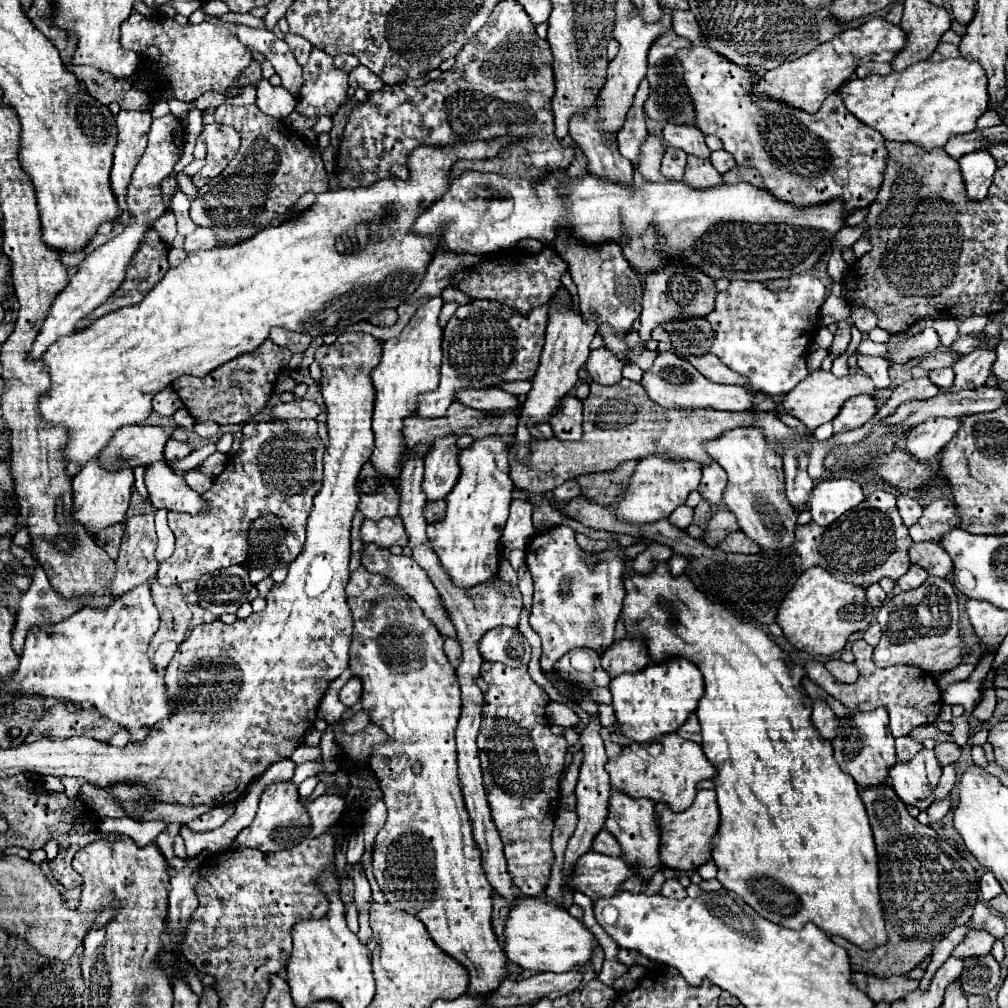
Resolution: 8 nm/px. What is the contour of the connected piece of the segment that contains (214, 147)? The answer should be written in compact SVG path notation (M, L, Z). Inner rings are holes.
M204 125L202 133L206 135L206 167L192 177L196 187L204 187L212 177L218 177L240 147L240 135L228 125Z

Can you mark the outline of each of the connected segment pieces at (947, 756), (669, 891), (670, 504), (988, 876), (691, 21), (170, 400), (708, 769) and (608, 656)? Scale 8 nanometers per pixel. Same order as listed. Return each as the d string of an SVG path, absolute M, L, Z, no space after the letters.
M938 743L936 749L934 749L934 753L936 753L936 759L940 761L940 765L946 767L946 765L958 761L960 747L956 743Z
M668 879L660 891L660 895L664 897L674 897L674 899L682 899L682 885L676 879Z
M644 457L638 463L626 495L616 503L616 515L624 523L652 523L666 519L700 483L700 465L696 461L668 461L668 457Z
M988 871L988 873L984 873L982 879L980 879L980 891L982 891L984 901L990 901L990 899L994 899L994 897L1002 891L1002 887L1000 887L1000 883L996 881L996 877Z
M672 9L672 29L676 31L676 35L690 39L692 43L702 41L702 33L698 31L698 23L692 15L692 11L680 11L680 9Z
M166 387L164 391L154 395L152 405L154 405L156 413L160 413L164 417L172 417L182 407L182 401L180 401L180 397L176 397L176 391L172 387Z
M678 733L664 735L660 739L662 751L660 755L650 755L648 745L626 745L622 753L614 759L608 759L608 773L610 773L610 783L612 789L624 791L632 799L646 797L654 803L668 803L668 807L676 813L688 809L698 793L698 783L704 779L710 779L718 771L714 765L706 759L702 753L702 747L678 737Z
M642 639L616 641L604 655L602 655L602 669L610 675L610 679L618 677L620 673L640 671L650 665L650 655L646 643Z

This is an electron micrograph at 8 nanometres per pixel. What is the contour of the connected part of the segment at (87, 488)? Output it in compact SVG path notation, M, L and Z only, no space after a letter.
M92 459L72 479L72 515L90 535L104 531L110 525L122 523L126 517L126 509L128 509L130 493L134 485L134 475L126 463L120 467L122 467L120 473L108 473L96 463L96 459Z

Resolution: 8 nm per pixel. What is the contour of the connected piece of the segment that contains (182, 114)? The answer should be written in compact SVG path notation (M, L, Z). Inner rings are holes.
M170 99L168 105L170 105L170 113L176 115L176 119L180 119L180 121L186 119L186 115L188 115L188 111L190 111L190 105L188 105L188 103L182 103L182 101L178 101L178 99Z

